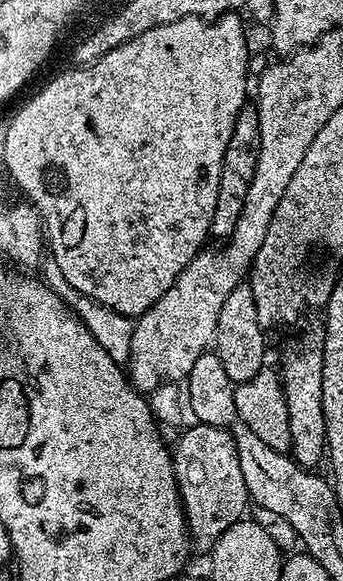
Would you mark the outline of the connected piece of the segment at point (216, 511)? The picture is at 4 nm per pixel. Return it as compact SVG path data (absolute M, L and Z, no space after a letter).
M202 424L189 426L179 434L184 433L175 450L173 446L175 482L179 485L179 501L183 504L183 521L187 524L188 535L194 545L196 542L199 546L211 548L226 529L244 517L249 499L230 430Z

